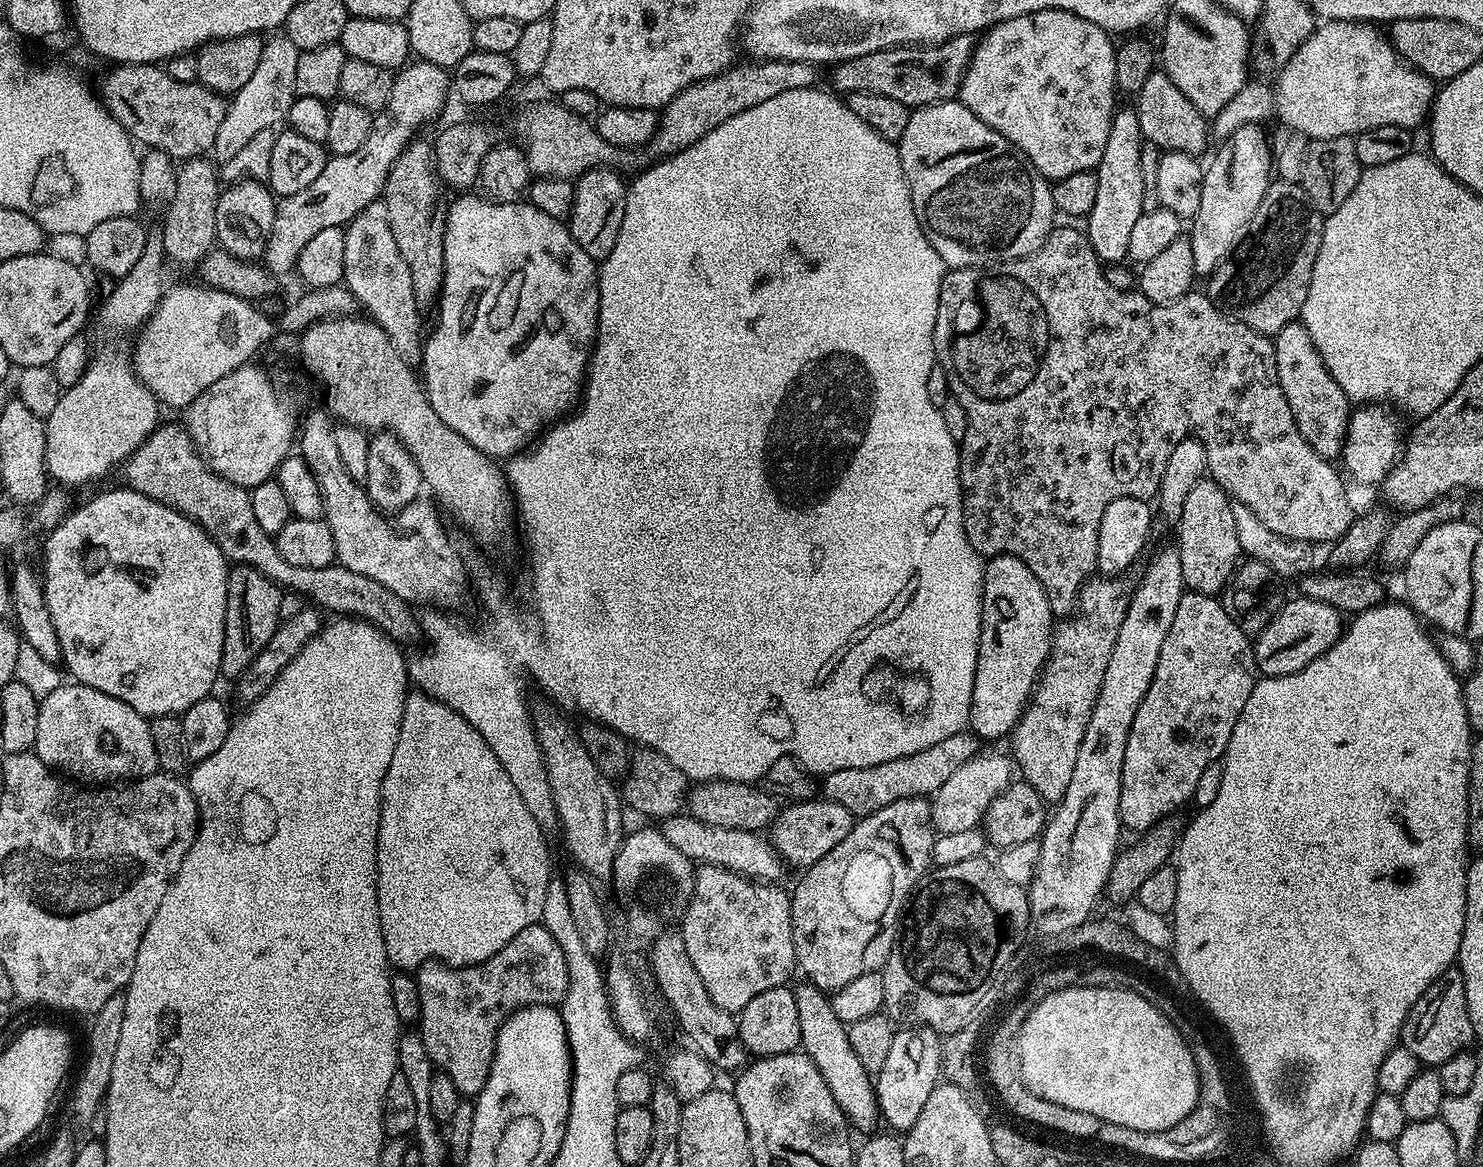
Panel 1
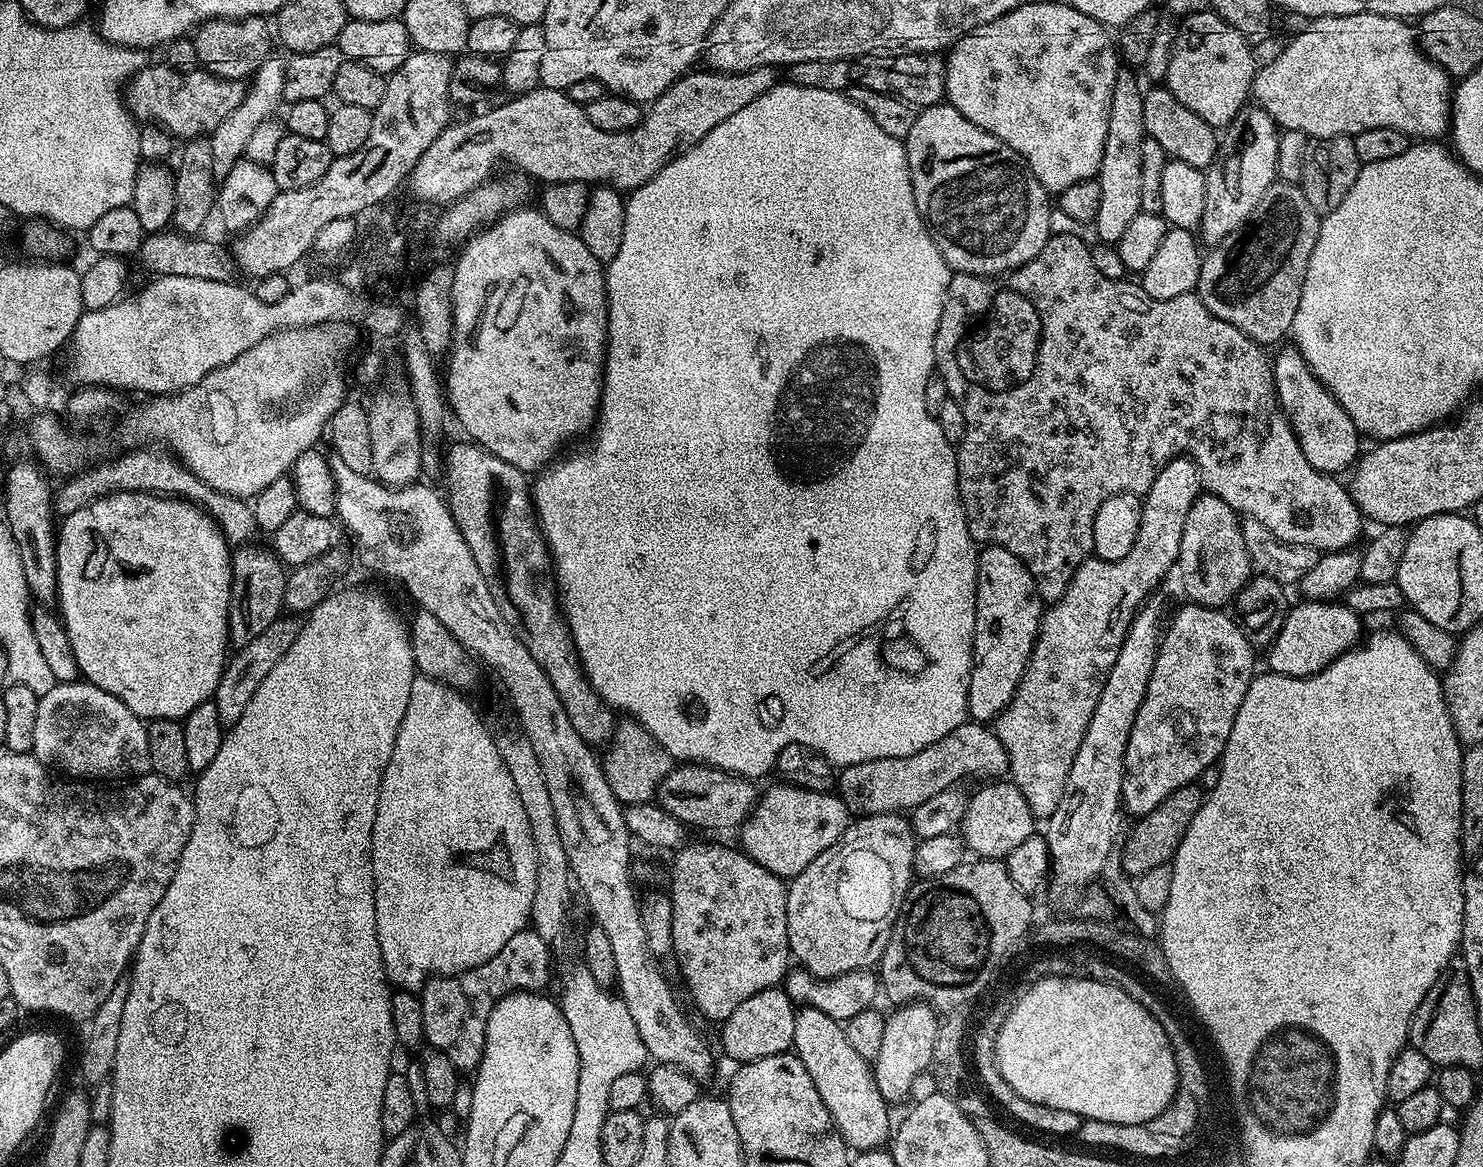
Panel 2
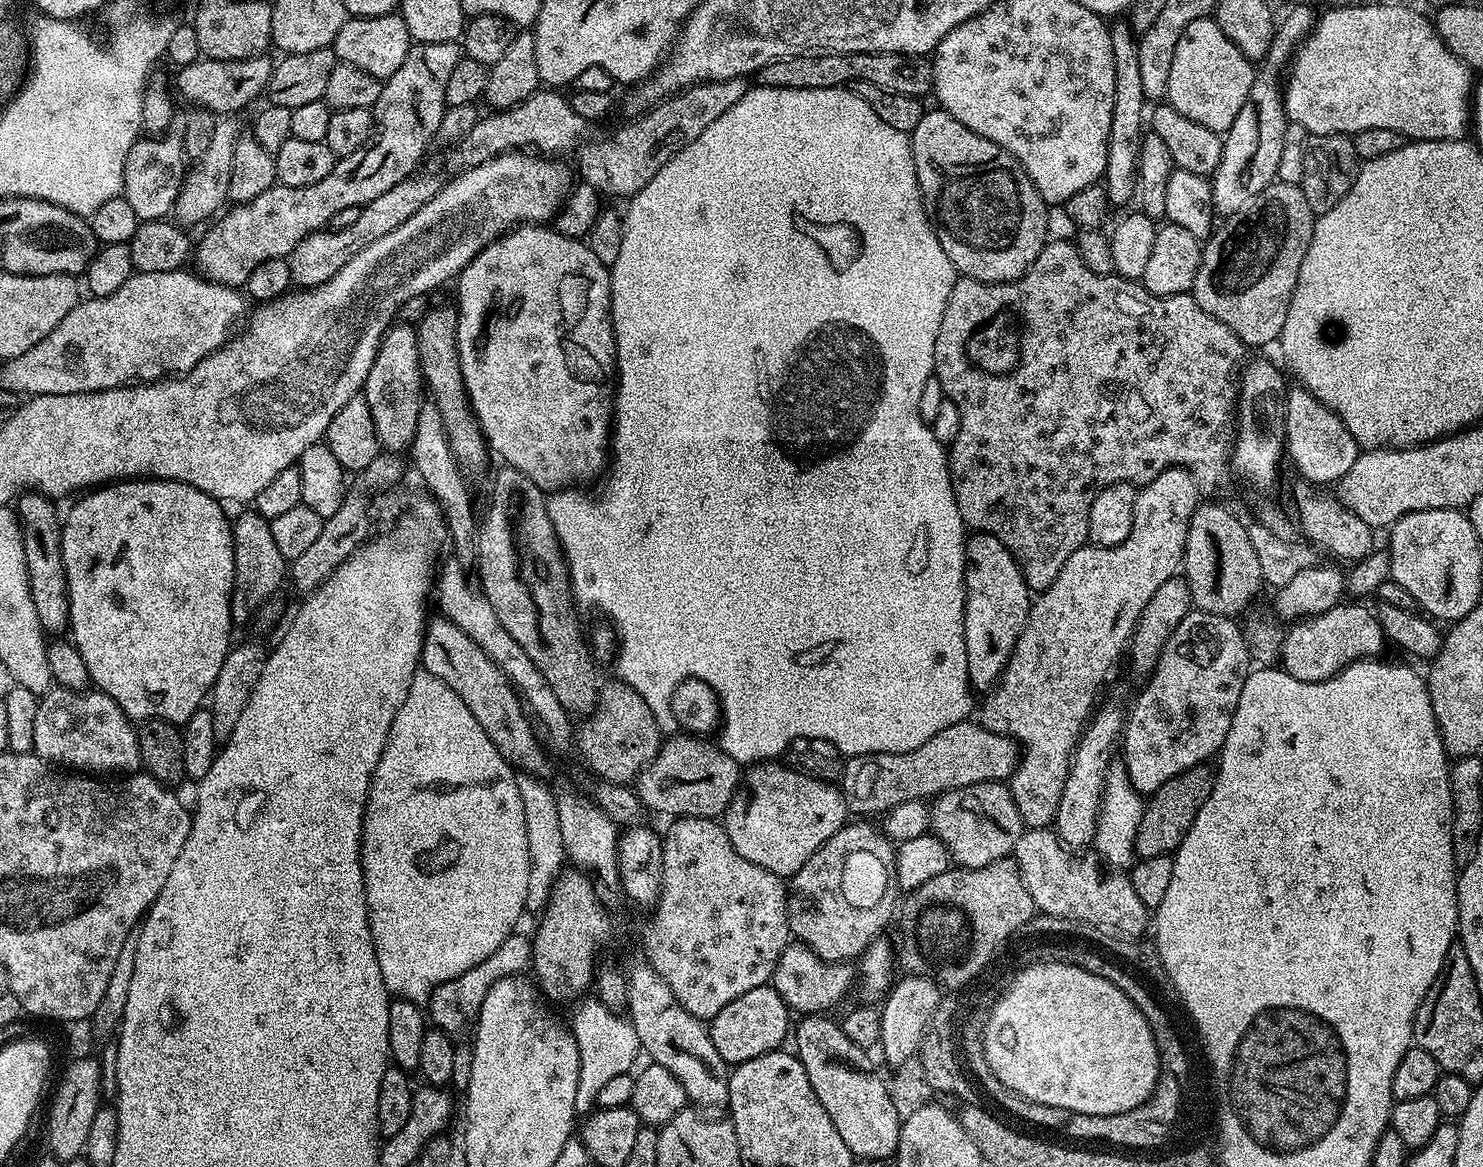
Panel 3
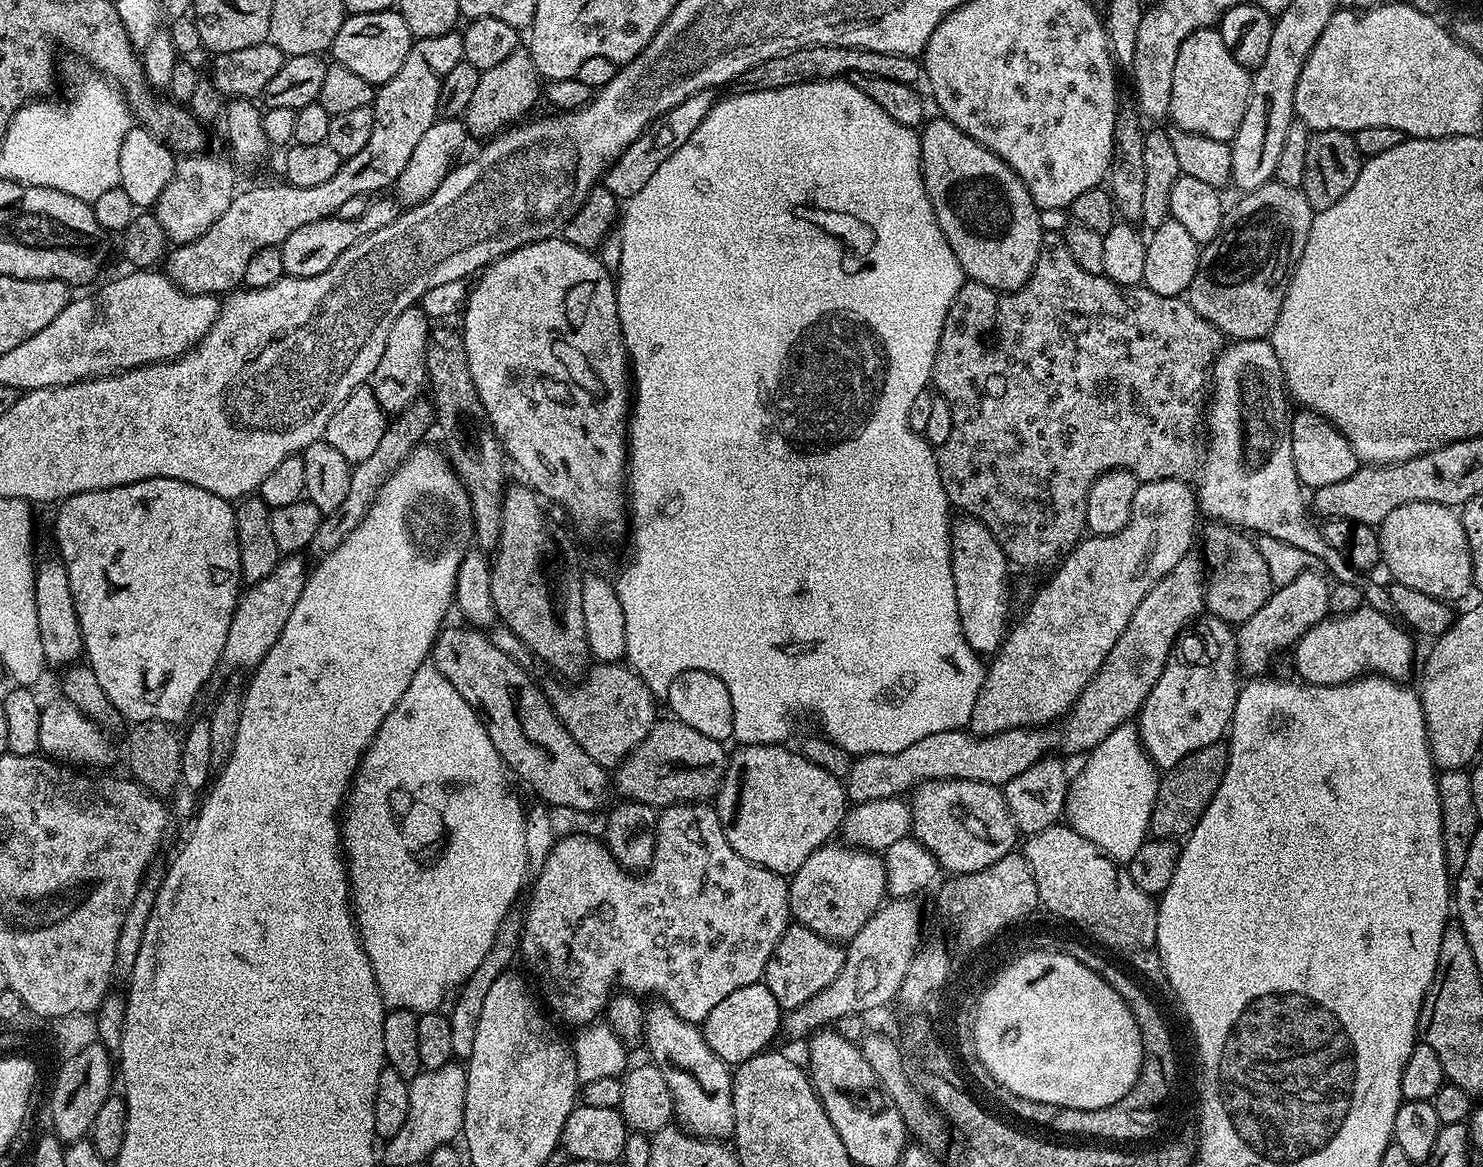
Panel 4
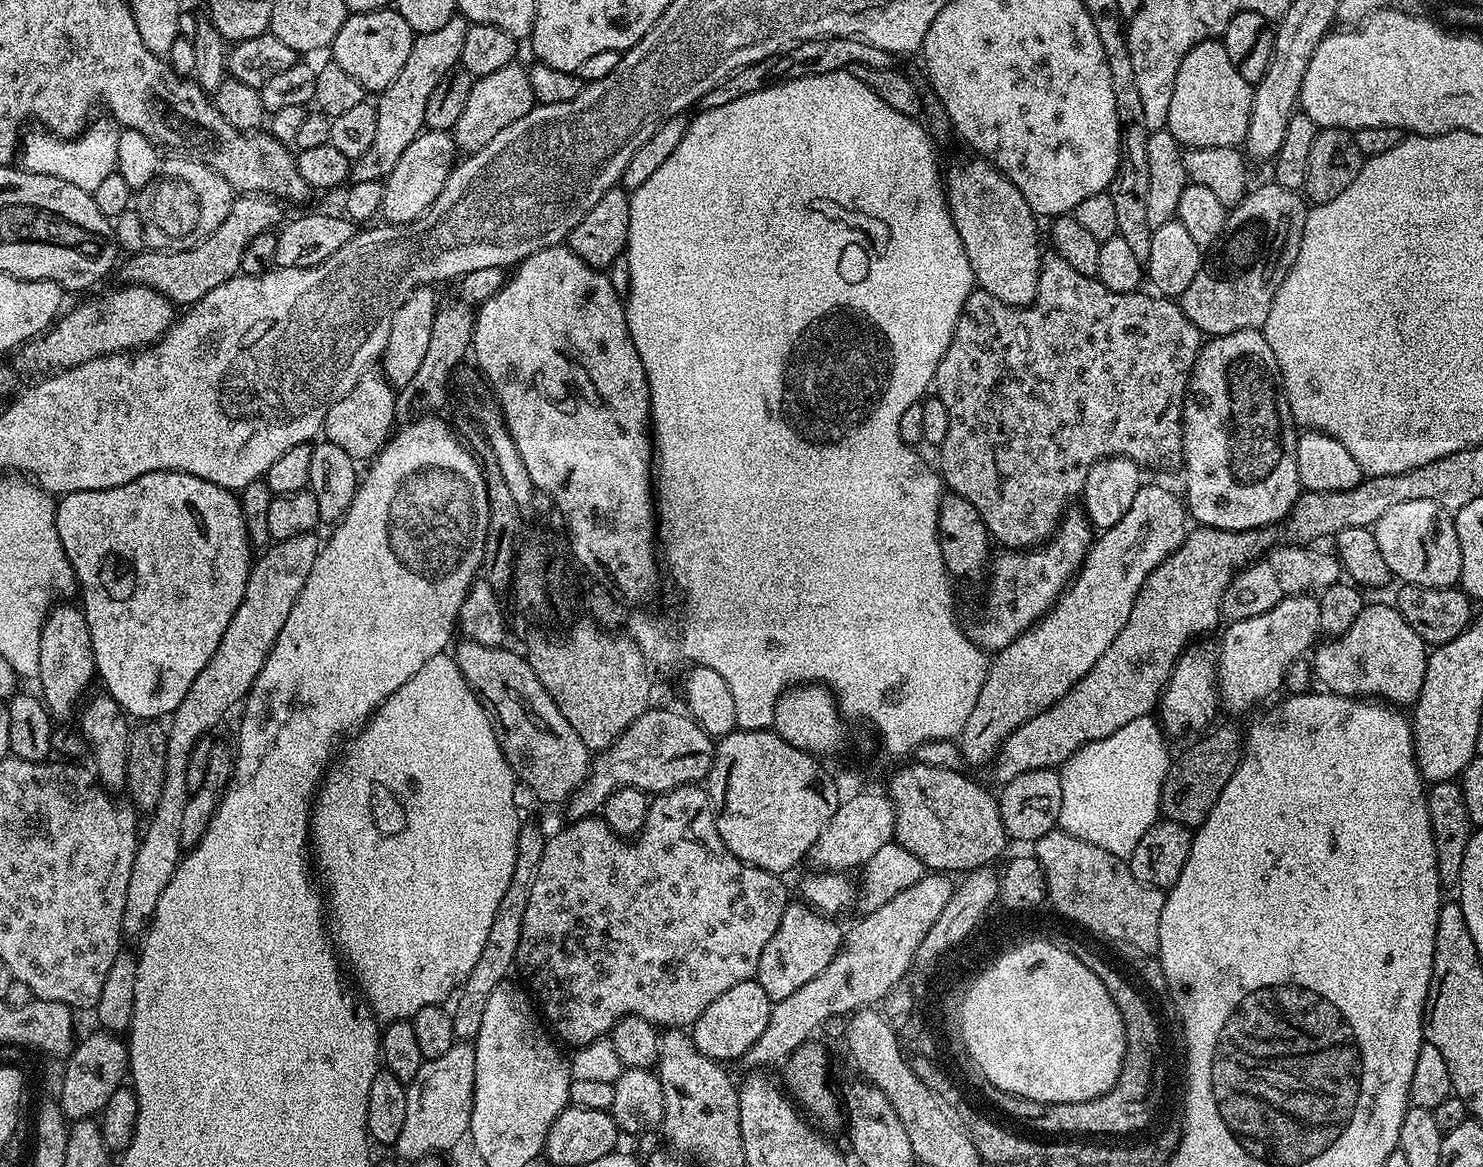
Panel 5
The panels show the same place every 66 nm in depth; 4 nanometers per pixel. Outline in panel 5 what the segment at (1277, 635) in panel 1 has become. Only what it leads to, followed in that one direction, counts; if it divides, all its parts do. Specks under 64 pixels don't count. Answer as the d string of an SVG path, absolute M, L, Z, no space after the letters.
M1365 603L1348 630L1324 641L1315 645L1311 656L1312 668L1327 691L1337 696L1379 698L1393 706L1411 705L1420 696L1430 648L1391 603Z

